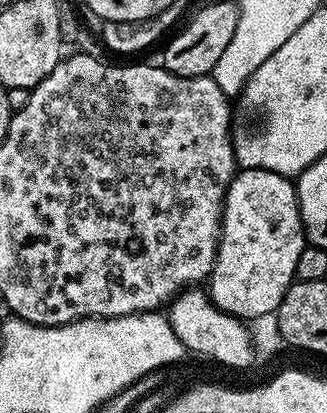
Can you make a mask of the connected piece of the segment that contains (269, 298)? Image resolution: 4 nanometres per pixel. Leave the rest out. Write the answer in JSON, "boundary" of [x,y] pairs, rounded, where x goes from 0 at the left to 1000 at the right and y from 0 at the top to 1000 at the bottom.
{"boundary":[[[734,409],[697,446],[685,475],[685,530],[673,540],[673,586],[661,634],[630,690],[630,707],[685,758],[709,768],[807,768],[841,760],[862,734],[862,714],[905,678],[911,617],[924,617],[936,576],[917,504],[905,479],[905,450],[884,431],[810,409]]]}

